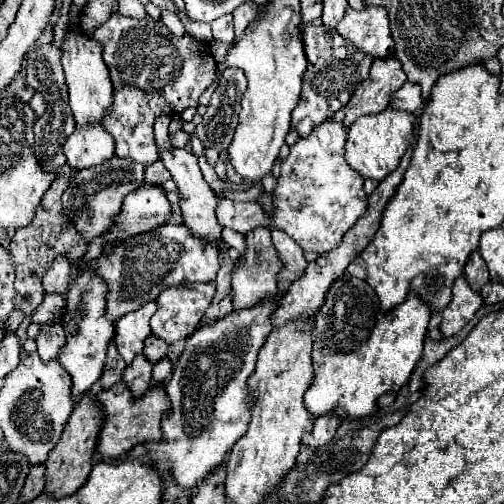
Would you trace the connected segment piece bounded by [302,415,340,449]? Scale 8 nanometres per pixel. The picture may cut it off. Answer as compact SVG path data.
M336 415L318 417L318 419L314 421L312 433L304 435L304 441L302 441L302 443L308 445L308 447L312 447L312 449L318 449L318 447L322 447L322 445L326 445L326 443L332 441L332 437L334 437L338 425L340 425L340 419L338 419Z

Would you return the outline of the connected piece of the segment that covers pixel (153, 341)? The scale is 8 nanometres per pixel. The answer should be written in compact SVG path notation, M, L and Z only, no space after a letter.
M150 335L150 337L146 339L146 343L144 343L144 357L146 357L150 363L156 365L156 363L162 361L166 355L168 355L168 343L164 343L162 339Z

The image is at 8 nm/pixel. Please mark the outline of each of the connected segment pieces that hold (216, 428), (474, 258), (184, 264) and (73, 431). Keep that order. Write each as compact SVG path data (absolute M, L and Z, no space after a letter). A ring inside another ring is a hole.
M272 229L272 243L284 263L278 277L278 297L260 307L232 311L228 317L218 319L214 325L200 327L186 339L180 361L174 365L172 379L166 383L166 395L172 401L172 409L164 415L160 425L164 437L158 443L144 443L154 463L170 461L170 473L176 479L176 485L188 493L194 493L216 467L224 465L234 443L248 429L248 401L252 397L246 389L246 381L254 371L258 347L272 331L270 315L280 297L308 265L304 251L284 235L284 231Z
M474 251L466 263L466 271L464 271L464 277L468 281L468 285L474 289L474 291L480 291L490 279L488 279L488 269L486 269L486 263L484 259L480 257L478 251Z
M170 225L156 227L156 231L146 231L144 235L128 237L124 243L114 243L108 247L98 259L92 261L74 261L66 255L60 255L60 259L54 259L52 267L46 271L42 279L44 293L58 293L64 299L68 299L68 291L72 289L72 283L84 275L94 271L98 279L102 279L108 287L106 291L106 317L114 323L116 319L124 317L130 311L140 309L140 305L146 301L156 301L158 295L174 285L182 283L212 283L216 279L218 267L220 267L220 253L214 245L192 237L190 229L186 225ZM78 267L78 273L72 273L72 269Z
M84 395L84 399L78 403L78 407L70 415L70 419L62 431L60 443L50 451L50 455L44 463L44 467L46 467L44 493L48 497L60 499L60 497L72 495L86 483L92 463L94 463L94 447L96 447L96 439L100 433L100 425L102 425L102 411L100 411L98 403L92 397Z

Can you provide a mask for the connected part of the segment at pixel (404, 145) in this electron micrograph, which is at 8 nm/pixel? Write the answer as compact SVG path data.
M386 109L376 115L364 115L354 121L354 125L348 129L346 139L346 163L364 179L382 181L388 173L396 169L400 163L400 157L412 143L412 123L414 115L406 111L394 111Z

